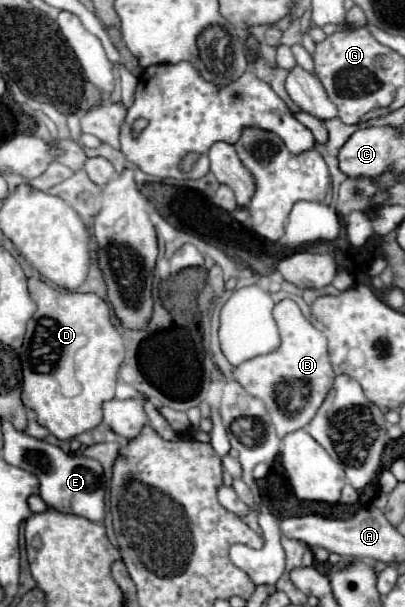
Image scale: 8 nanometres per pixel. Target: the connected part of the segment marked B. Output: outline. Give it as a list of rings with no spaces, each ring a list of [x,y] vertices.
[[[280,301],[274,307],[274,319],[282,337],[280,349],[238,365],[232,373],[232,379],[236,379],[250,395],[266,403],[278,437],[284,437],[286,433],[302,429],[312,421],[318,407],[326,399],[336,373],[328,361],[326,337],[314,329],[314,325],[300,313],[294,301]]]

